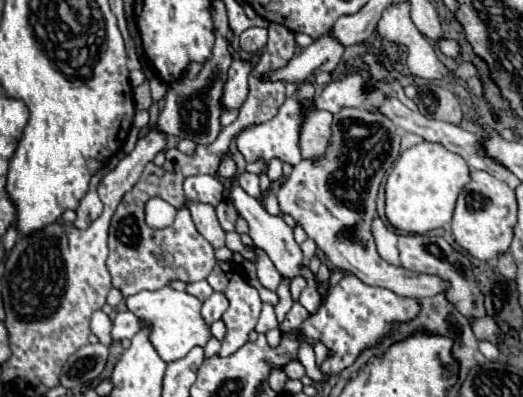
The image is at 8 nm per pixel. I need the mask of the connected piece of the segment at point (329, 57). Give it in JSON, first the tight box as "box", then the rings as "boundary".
{"box":[267,35,343,83],"boundary":[[[329,35],[319,37],[313,45],[303,49],[297,57],[293,57],[285,67],[275,69],[267,75],[269,81],[283,83],[303,83],[307,77],[317,73],[331,73],[343,55],[343,45],[331,39]]]}

